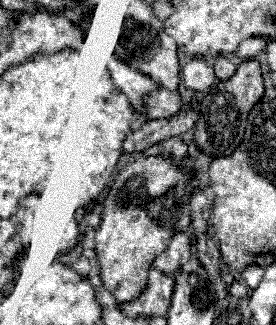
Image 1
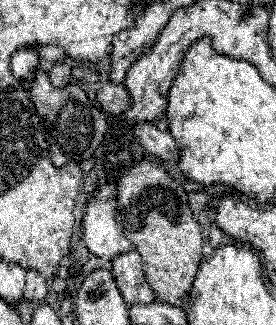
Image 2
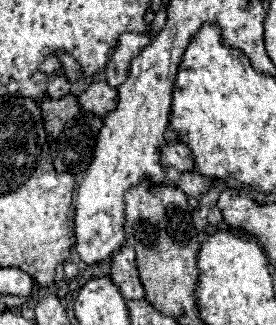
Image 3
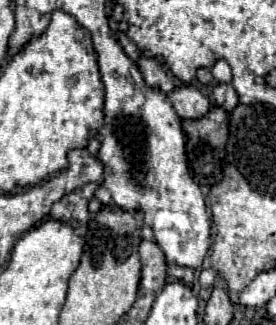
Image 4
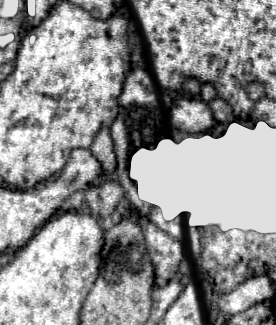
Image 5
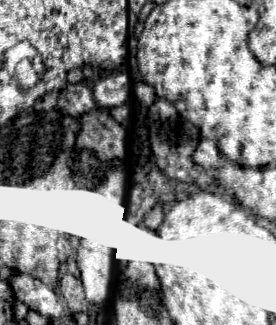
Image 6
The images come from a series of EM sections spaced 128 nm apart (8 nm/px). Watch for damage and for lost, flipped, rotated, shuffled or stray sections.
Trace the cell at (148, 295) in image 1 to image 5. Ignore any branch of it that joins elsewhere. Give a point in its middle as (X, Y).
(165, 251)

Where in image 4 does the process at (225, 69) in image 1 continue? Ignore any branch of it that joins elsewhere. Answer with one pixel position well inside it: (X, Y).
(223, 95)

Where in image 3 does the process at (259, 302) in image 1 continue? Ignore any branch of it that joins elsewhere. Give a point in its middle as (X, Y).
(4, 281)

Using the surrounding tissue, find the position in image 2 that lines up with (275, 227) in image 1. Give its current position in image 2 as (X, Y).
(11, 222)

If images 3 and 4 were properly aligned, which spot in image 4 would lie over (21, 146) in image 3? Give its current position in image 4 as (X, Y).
(254, 146)

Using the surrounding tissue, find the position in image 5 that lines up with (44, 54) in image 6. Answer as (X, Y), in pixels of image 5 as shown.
(240, 73)

